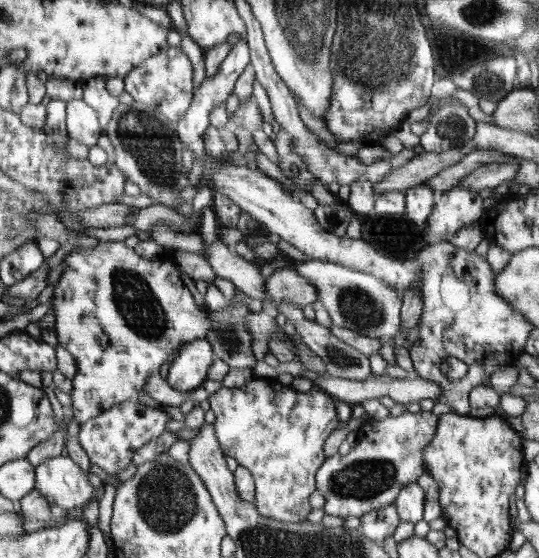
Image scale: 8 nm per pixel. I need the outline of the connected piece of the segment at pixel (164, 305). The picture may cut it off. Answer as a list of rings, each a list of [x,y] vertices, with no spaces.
[[[124,240],[118,242],[95,241],[91,246],[80,246],[66,254],[56,273],[60,276],[50,298],[50,308],[56,313],[54,331],[58,343],[75,359],[77,374],[72,379],[73,420],[82,425],[103,413],[137,398],[146,377],[158,369],[168,357],[184,344],[206,338],[212,320],[208,320],[207,306],[196,306],[188,288],[182,286],[182,278],[176,269],[178,263],[172,256],[148,260],[129,248]]]

